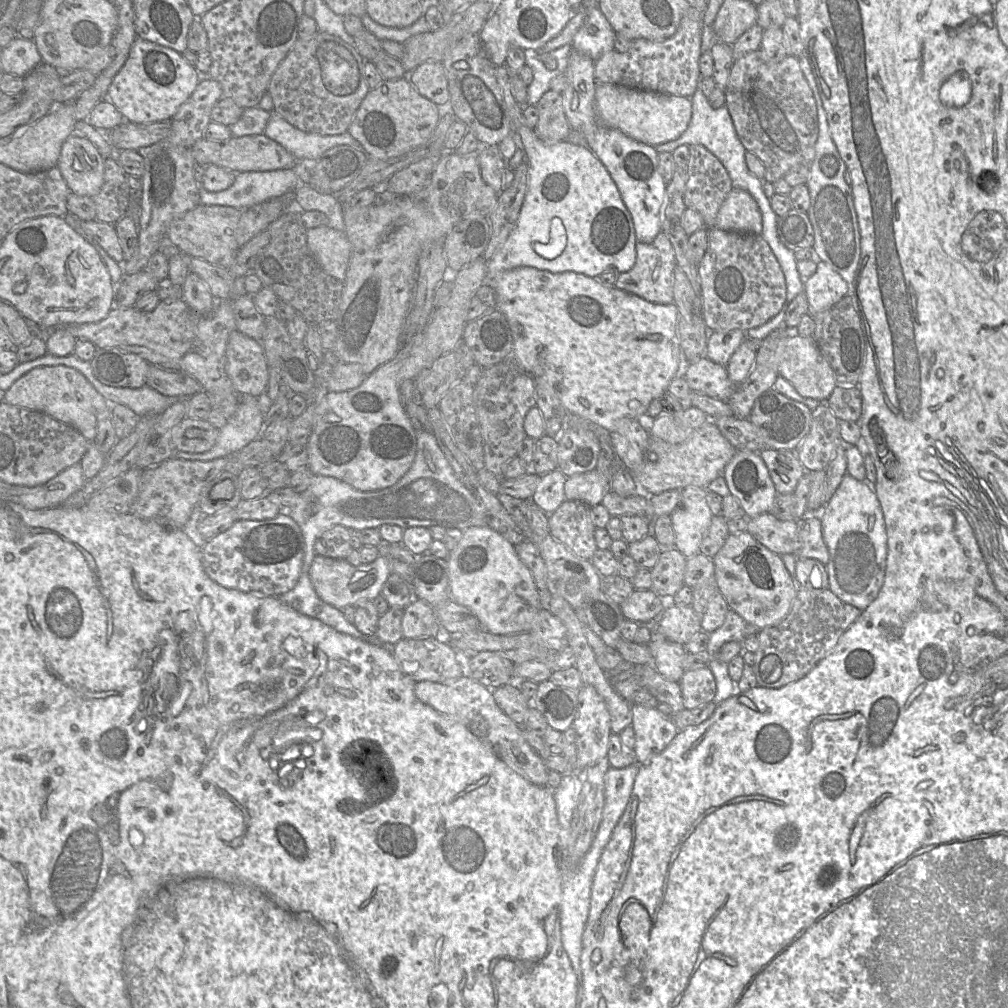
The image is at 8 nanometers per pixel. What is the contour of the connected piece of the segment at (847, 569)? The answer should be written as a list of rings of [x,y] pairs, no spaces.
[[[846,474],[819,518],[829,551],[826,565],[829,589],[843,602],[864,611],[884,585],[888,555],[886,526],[875,484],[858,481]]]

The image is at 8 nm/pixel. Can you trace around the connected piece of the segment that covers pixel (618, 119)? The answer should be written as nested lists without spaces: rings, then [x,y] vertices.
[[[597,83],[595,105],[601,124],[618,129],[631,139],[653,147],[679,138],[687,129],[692,117],[692,102],[688,97],[615,84]]]

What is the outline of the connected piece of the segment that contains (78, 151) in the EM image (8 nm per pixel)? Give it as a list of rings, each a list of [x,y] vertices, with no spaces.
[[[70,135],[63,143],[57,163],[73,194],[93,197],[104,183],[105,158],[87,138]]]

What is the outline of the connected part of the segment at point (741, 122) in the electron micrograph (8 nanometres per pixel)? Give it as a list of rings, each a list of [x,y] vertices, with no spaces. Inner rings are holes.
[[[759,49],[736,57],[725,100],[738,139],[765,167],[765,181],[774,183],[798,165],[811,165],[819,132],[817,107],[799,57],[786,55],[777,63],[767,63]]]

